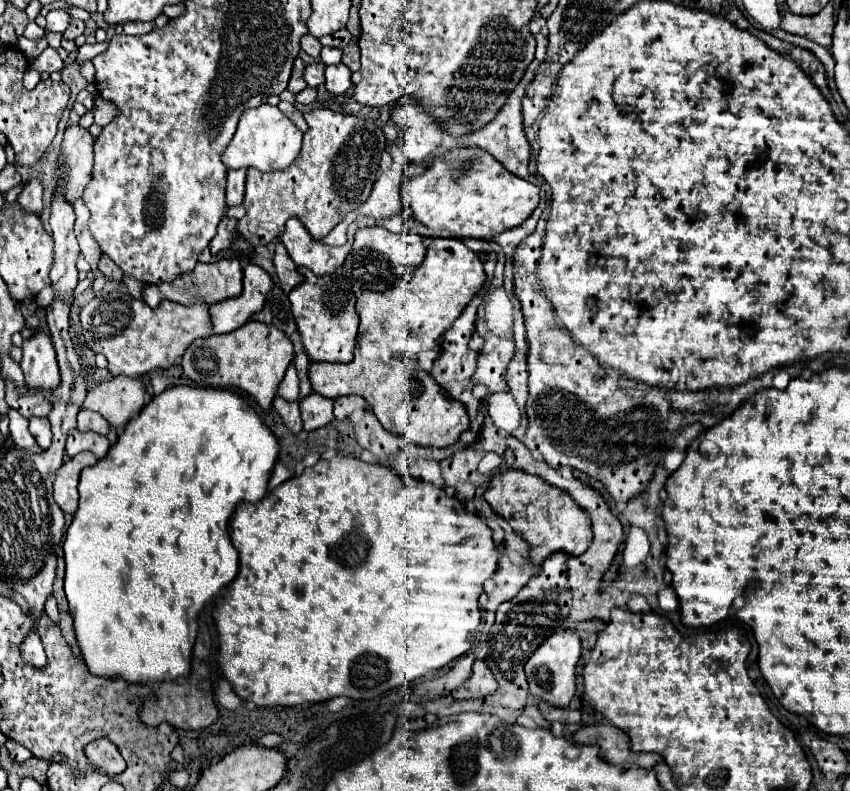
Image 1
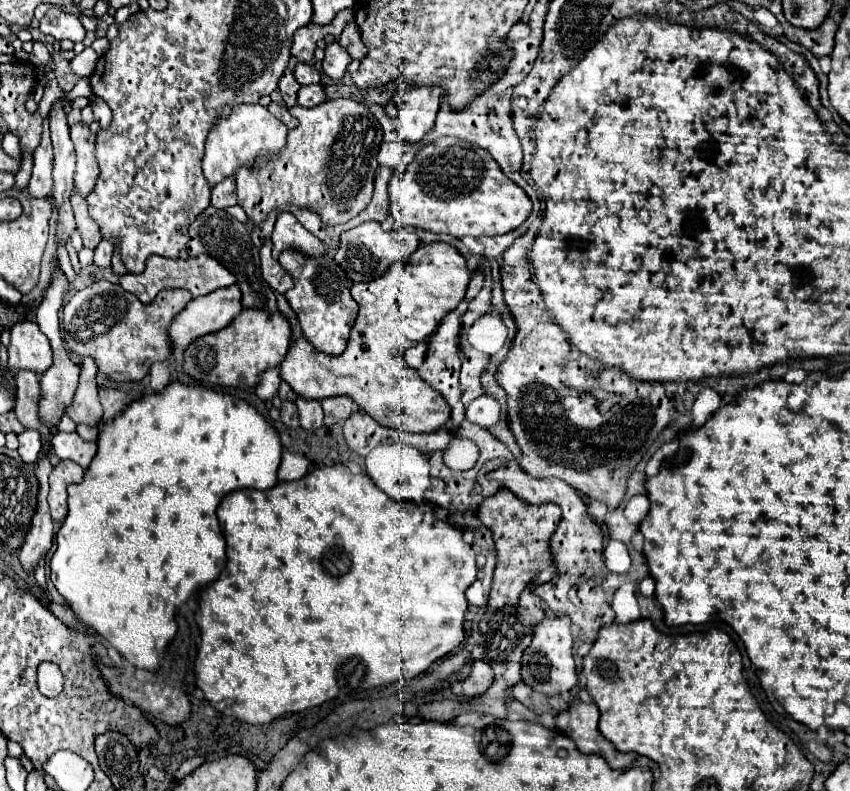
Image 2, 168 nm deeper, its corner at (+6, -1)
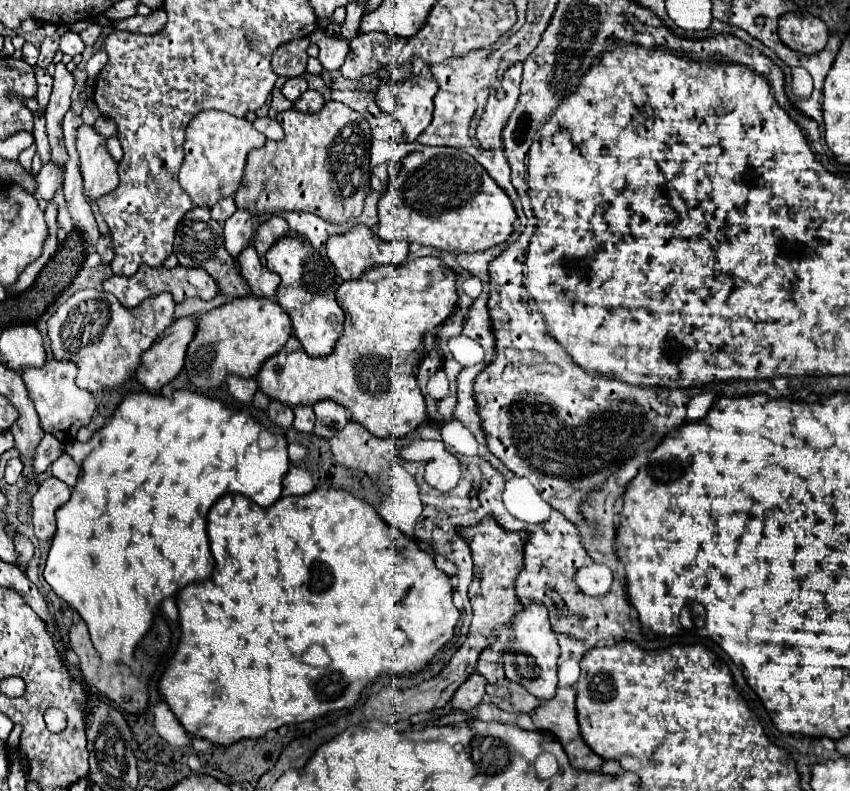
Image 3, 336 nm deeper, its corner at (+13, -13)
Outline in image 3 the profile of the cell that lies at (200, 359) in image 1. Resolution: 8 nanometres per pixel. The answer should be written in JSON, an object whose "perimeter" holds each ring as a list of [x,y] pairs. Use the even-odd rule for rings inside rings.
{"perimeter":[[[236,299],[198,319],[198,333],[188,345],[186,375],[190,383],[200,389],[218,389],[228,375],[254,377],[262,363],[282,351],[292,333],[290,319],[272,299]]]}

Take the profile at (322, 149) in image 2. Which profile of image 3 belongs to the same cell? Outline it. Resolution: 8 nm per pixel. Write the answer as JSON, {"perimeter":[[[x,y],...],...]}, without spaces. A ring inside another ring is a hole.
{"perimeter":[[[328,101],[328,103],[322,107],[322,111],[318,111],[318,113],[300,113],[300,111],[290,109],[290,111],[278,113],[276,121],[282,125],[286,137],[284,137],[284,141],[268,141],[262,149],[254,149],[254,151],[248,153],[248,161],[246,161],[242,185],[240,185],[240,189],[236,191],[236,195],[234,195],[236,207],[248,211],[250,215],[274,215],[276,211],[308,211],[308,213],[314,213],[314,215],[326,219],[328,223],[346,223],[348,219],[358,217],[358,215],[362,213],[364,199],[366,199],[368,189],[370,189],[370,145],[372,145],[372,135],[370,135],[370,125],[368,125],[368,121],[366,121],[360,113],[352,111],[350,107],[346,107],[344,103],[338,103],[338,101]]]}

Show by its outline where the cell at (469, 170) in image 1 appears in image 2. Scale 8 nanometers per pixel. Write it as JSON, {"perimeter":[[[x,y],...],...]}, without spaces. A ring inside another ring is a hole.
{"perimeter":[[[439,137],[421,147],[405,171],[395,171],[389,181],[391,215],[395,229],[415,227],[453,237],[505,235],[531,215],[531,199],[515,185],[481,147],[457,137]]]}

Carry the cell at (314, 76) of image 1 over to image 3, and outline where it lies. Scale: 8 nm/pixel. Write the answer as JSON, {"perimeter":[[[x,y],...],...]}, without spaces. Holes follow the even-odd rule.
{"perimeter":[[[292,77],[292,79],[288,79],[288,81],[284,83],[282,93],[284,93],[286,99],[290,99],[290,101],[294,103],[306,89],[308,89],[308,83],[306,83],[304,77]]]}

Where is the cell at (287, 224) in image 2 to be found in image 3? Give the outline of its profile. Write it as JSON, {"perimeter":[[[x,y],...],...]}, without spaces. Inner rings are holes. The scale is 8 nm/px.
{"perimeter":[[[270,217],[266,223],[262,223],[258,227],[258,233],[256,233],[256,251],[260,255],[260,262],[264,265],[265,255],[268,253],[268,249],[282,237],[288,237],[290,235],[290,227],[288,223],[282,219],[282,217]]]}

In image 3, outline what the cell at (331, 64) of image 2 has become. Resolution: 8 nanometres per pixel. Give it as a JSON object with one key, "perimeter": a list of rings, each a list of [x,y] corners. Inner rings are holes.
{"perimeter":[[[316,29],[312,35],[310,35],[312,43],[318,43],[320,47],[320,55],[318,55],[318,61],[322,63],[324,71],[338,71],[342,67],[342,63],[346,61],[346,55],[348,55],[348,43],[344,39],[334,39],[334,37],[328,37],[322,29]]]}

